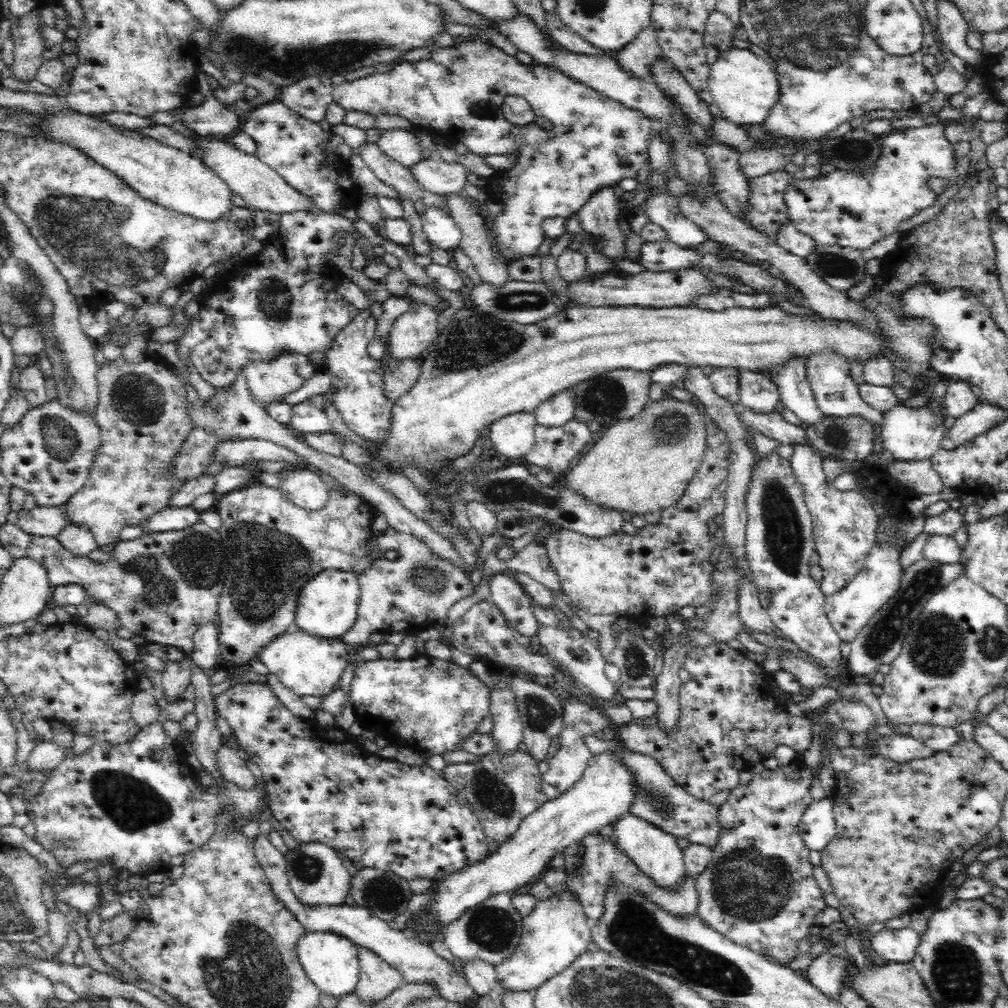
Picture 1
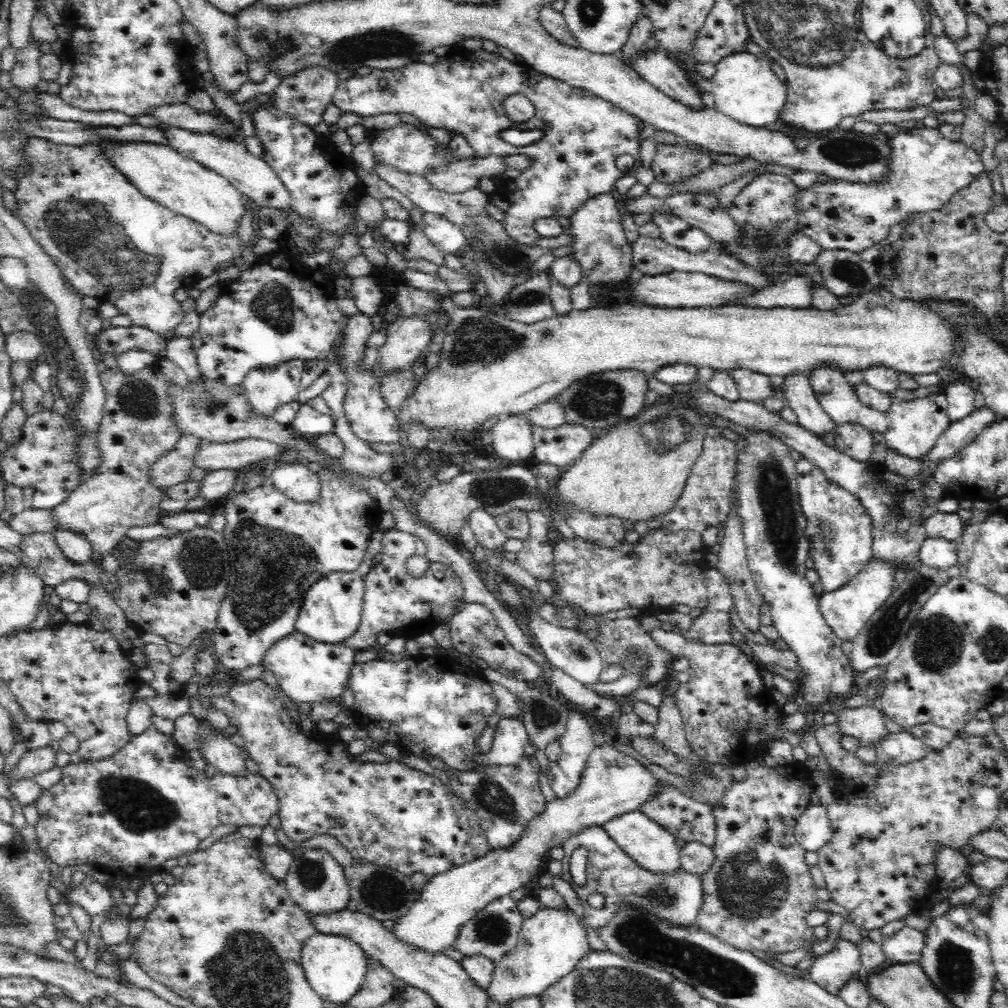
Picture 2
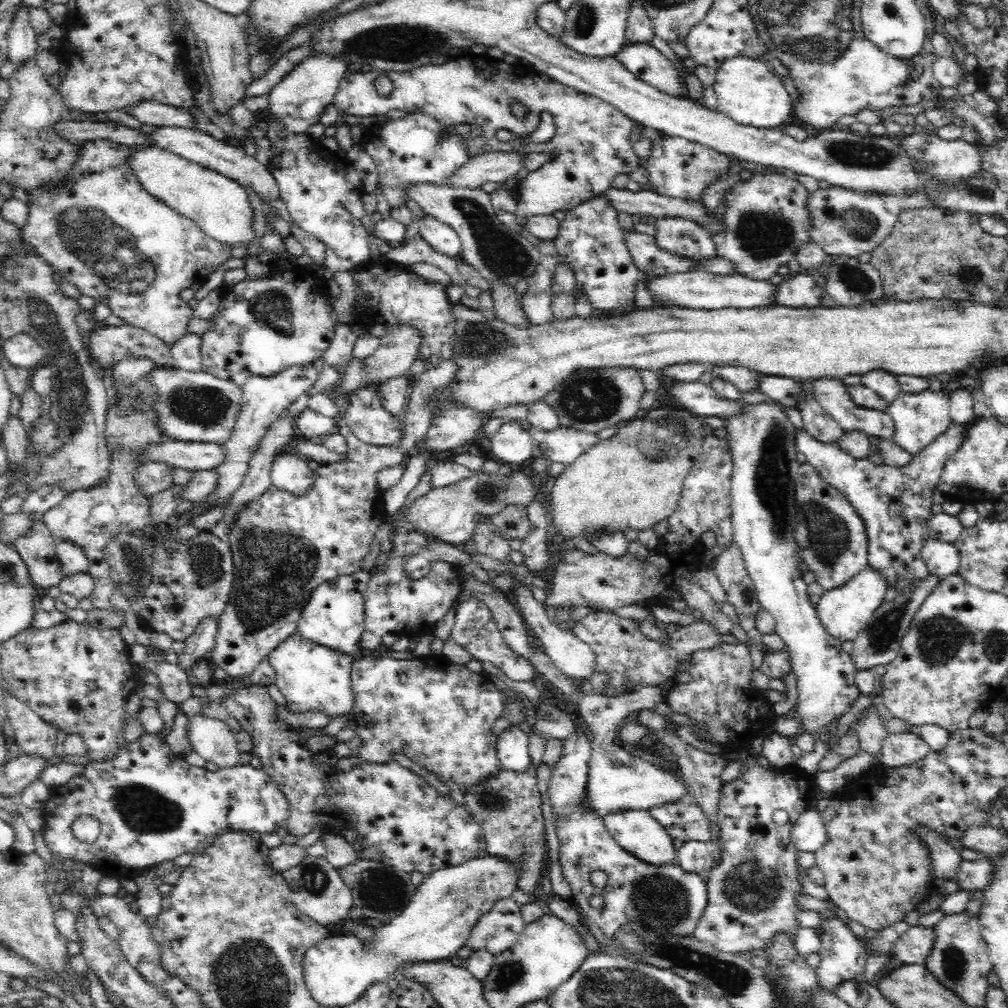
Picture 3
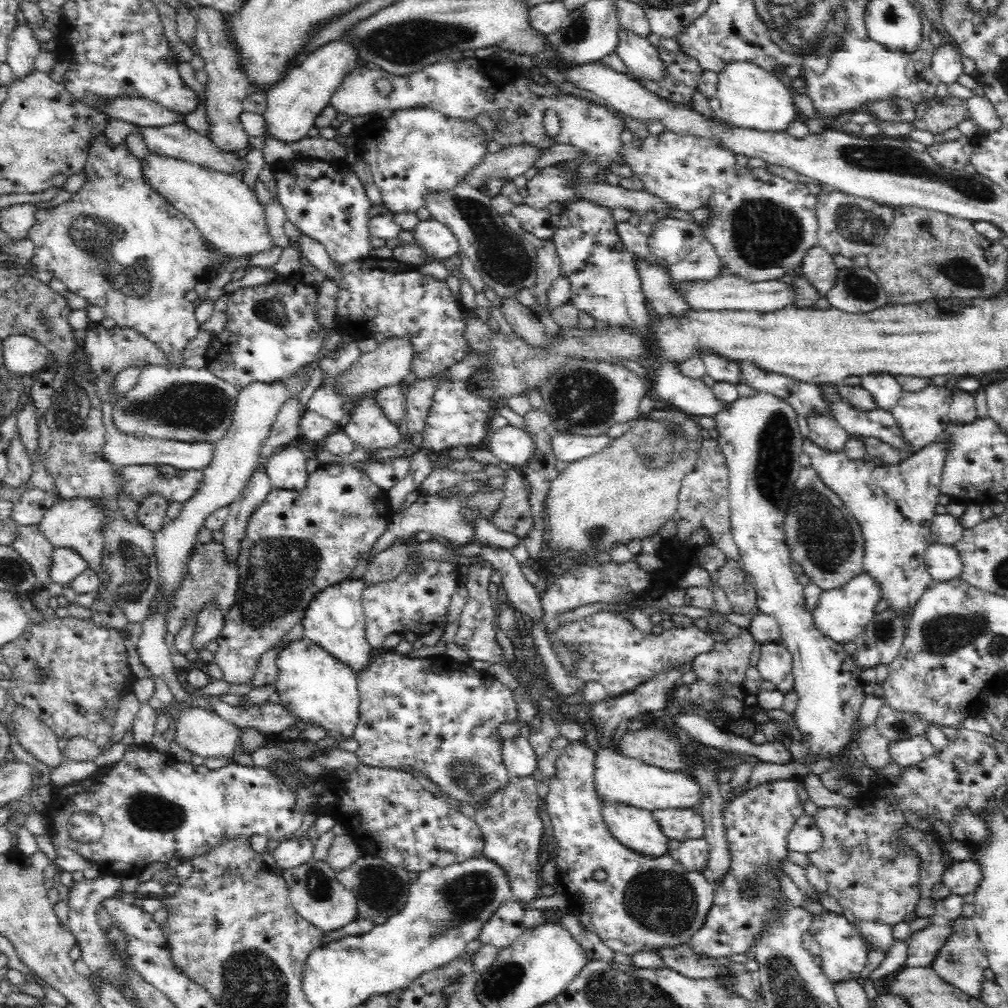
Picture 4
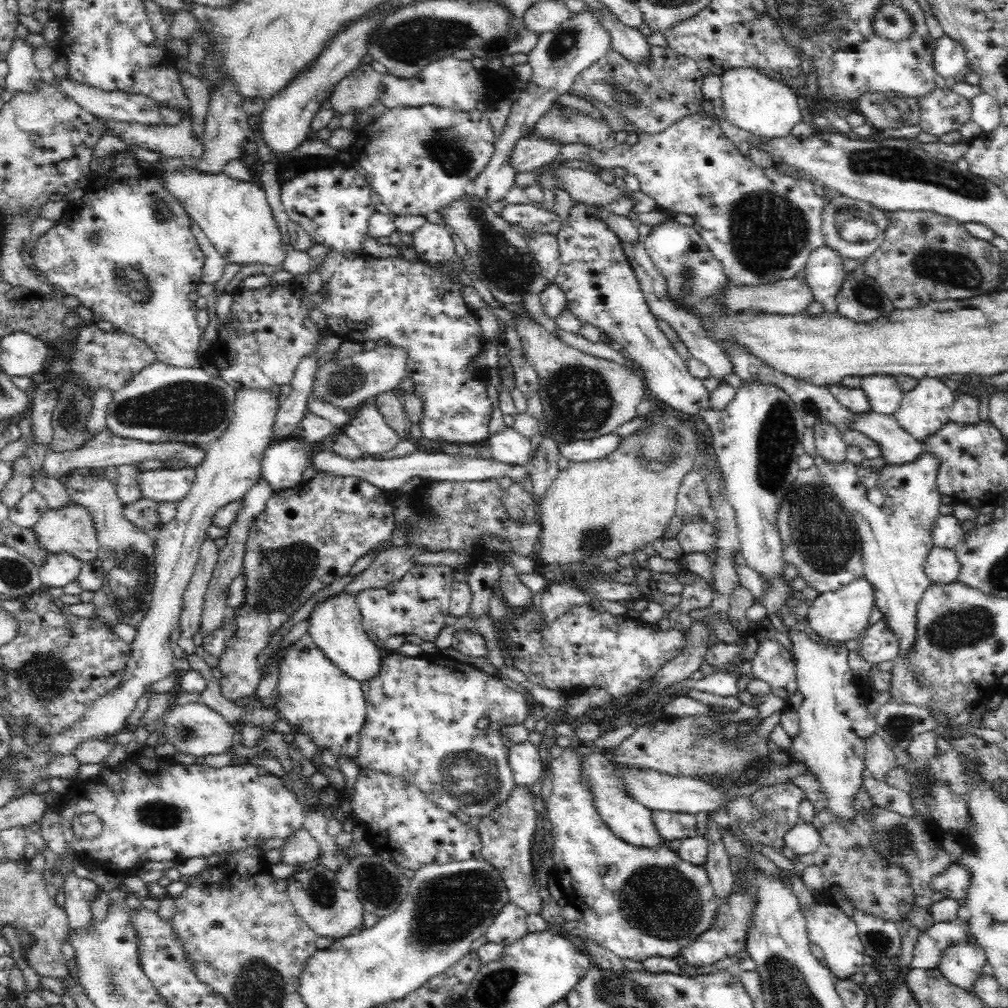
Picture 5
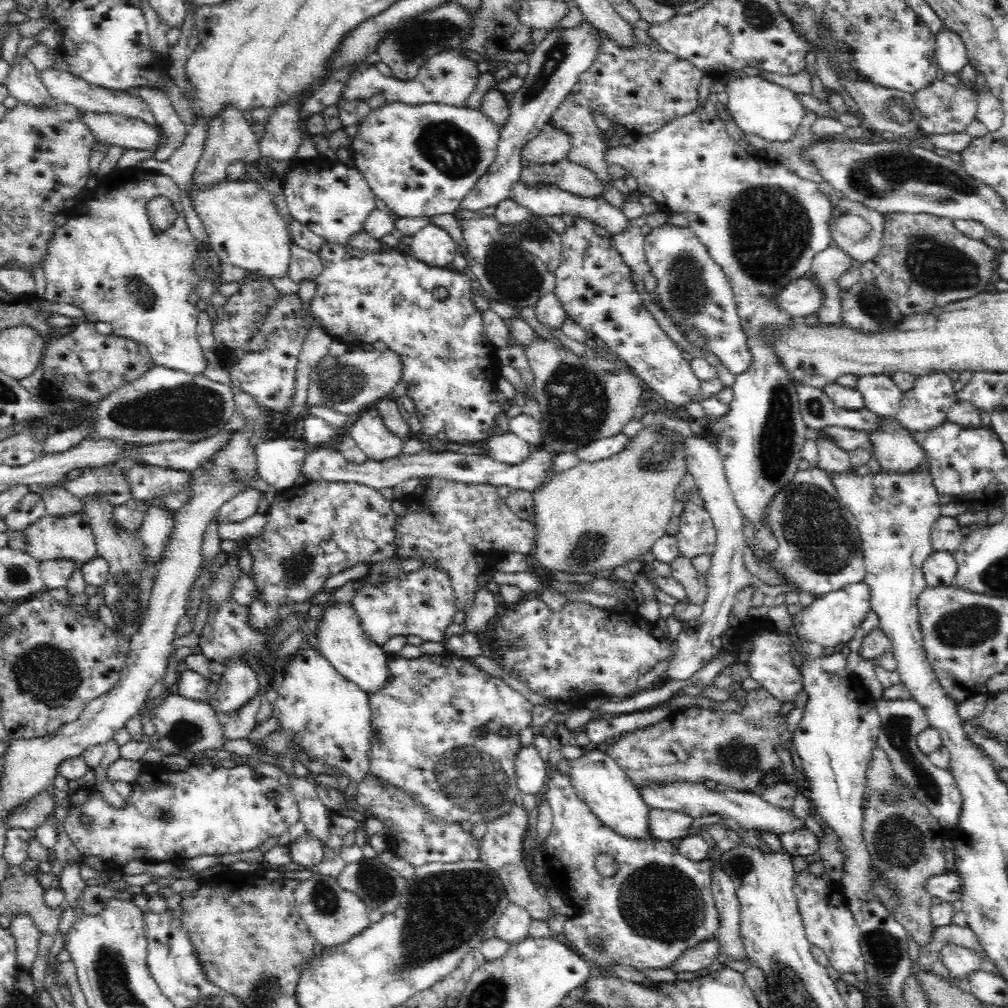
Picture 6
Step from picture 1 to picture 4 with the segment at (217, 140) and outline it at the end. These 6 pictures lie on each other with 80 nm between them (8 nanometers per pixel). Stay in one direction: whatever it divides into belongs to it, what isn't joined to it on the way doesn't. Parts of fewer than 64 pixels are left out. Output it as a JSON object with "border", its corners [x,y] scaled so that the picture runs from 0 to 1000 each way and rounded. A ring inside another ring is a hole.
{"border":[[[183,121],[170,122],[169,124],[158,126],[136,125],[134,130],[136,131],[136,136],[141,137],[141,141],[143,141],[143,145],[149,150],[149,153],[155,153],[165,158],[181,159],[192,165],[212,168],[234,175],[240,175],[245,167],[244,160],[236,158],[234,154],[216,152],[216,148],[206,140],[205,136],[199,135],[197,131],[192,130]]]}

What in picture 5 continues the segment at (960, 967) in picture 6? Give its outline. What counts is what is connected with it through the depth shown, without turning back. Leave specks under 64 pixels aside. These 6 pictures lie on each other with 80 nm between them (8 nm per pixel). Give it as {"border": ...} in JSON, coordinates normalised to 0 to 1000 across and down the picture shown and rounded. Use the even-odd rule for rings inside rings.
{"border":[[[950,936],[935,943],[931,962],[940,974],[961,983],[977,956],[979,950],[972,939]]]}

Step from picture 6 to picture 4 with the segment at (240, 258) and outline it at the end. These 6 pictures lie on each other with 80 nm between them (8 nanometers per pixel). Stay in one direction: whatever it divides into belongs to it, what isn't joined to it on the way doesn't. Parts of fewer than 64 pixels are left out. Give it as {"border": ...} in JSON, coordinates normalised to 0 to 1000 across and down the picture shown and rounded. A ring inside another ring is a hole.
{"border":[[[147,153],[141,159],[141,172],[144,180],[151,184],[157,191],[161,191],[167,200],[179,208],[199,230],[202,238],[206,238],[215,250],[219,250],[226,258],[230,256],[252,256],[264,248],[272,246],[270,232],[267,232],[266,220],[262,204],[256,192],[238,175],[230,174],[212,168],[192,165],[187,161],[175,158],[165,158],[155,153]]]}

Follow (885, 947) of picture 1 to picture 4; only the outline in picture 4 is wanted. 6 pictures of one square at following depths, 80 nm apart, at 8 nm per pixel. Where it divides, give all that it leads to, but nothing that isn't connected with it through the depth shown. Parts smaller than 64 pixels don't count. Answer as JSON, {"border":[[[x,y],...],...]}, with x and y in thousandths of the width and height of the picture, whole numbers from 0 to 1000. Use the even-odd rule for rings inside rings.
{"border":[[[923,916],[917,923],[907,925],[900,931],[901,950],[898,959],[924,959],[925,954],[931,948],[931,942],[942,933],[942,929],[948,927],[944,916]]]}

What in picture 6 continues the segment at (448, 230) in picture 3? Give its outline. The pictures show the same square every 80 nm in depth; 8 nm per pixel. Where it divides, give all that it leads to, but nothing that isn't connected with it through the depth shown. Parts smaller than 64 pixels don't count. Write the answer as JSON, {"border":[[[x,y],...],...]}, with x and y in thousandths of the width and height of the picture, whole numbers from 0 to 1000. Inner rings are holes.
{"border":[[[428,221],[419,225],[408,236],[404,248],[425,264],[438,267],[448,265],[450,254],[456,251],[444,229]]]}

